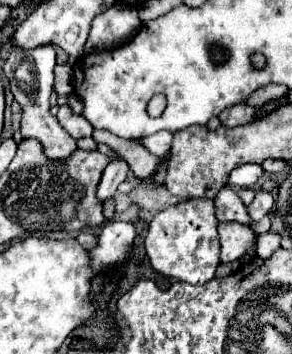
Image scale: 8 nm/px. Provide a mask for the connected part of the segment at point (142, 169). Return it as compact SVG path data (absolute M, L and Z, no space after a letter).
M95 130L93 132L95 142L99 144L107 144L111 146L135 172L137 178L151 178L151 174L157 172L157 164L161 164L161 160L153 154L149 154L137 140L123 140L119 136L113 136L111 132L105 130Z

